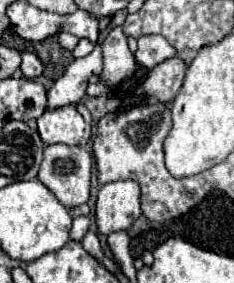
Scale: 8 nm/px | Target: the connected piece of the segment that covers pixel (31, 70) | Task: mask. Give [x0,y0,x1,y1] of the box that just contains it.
[21,51,43,79]

